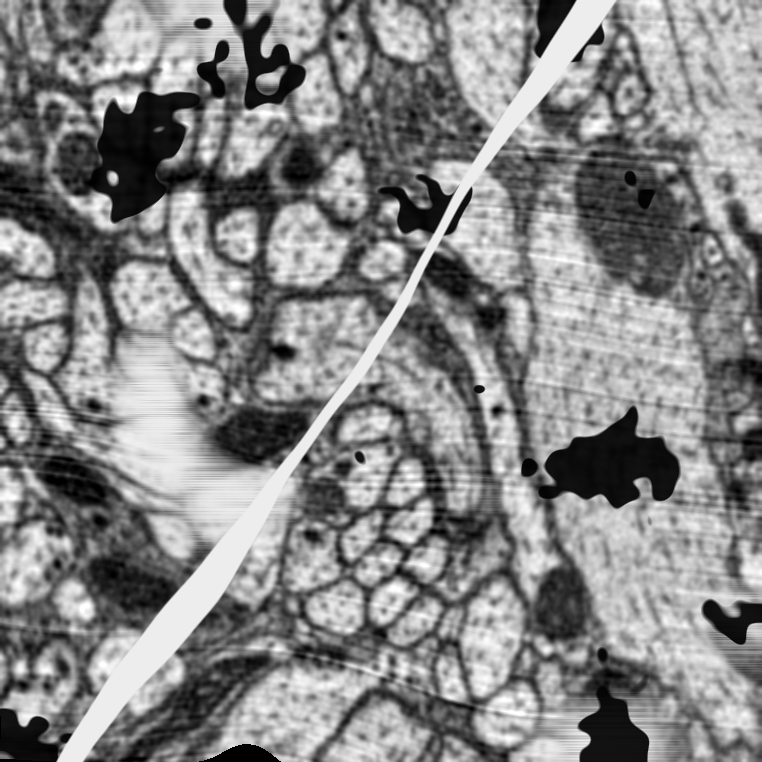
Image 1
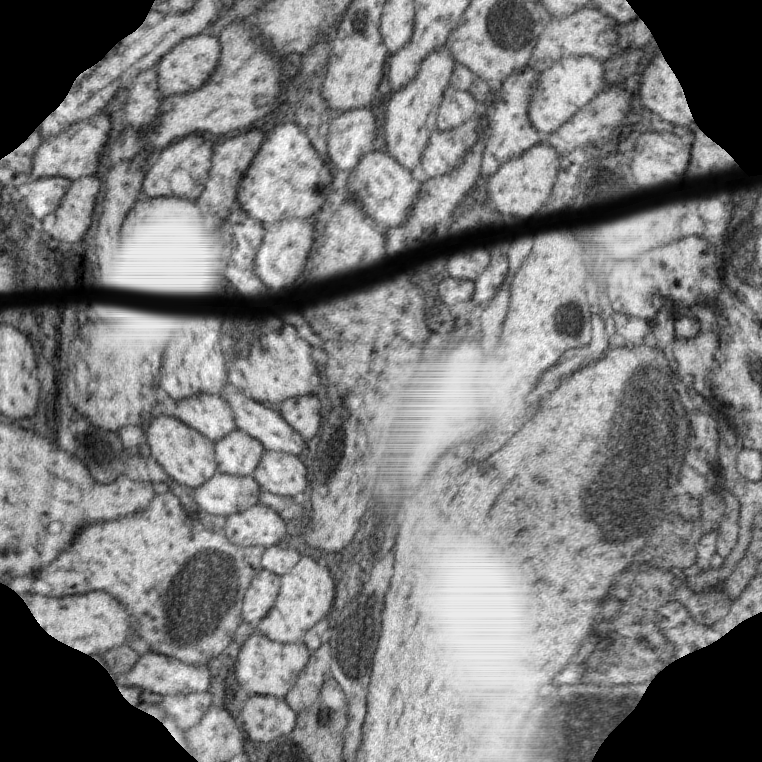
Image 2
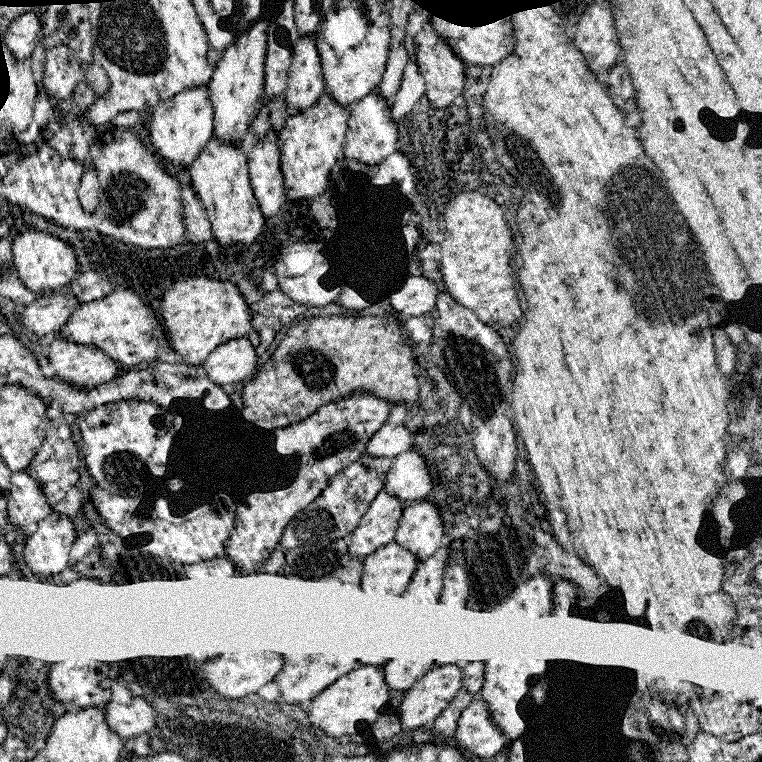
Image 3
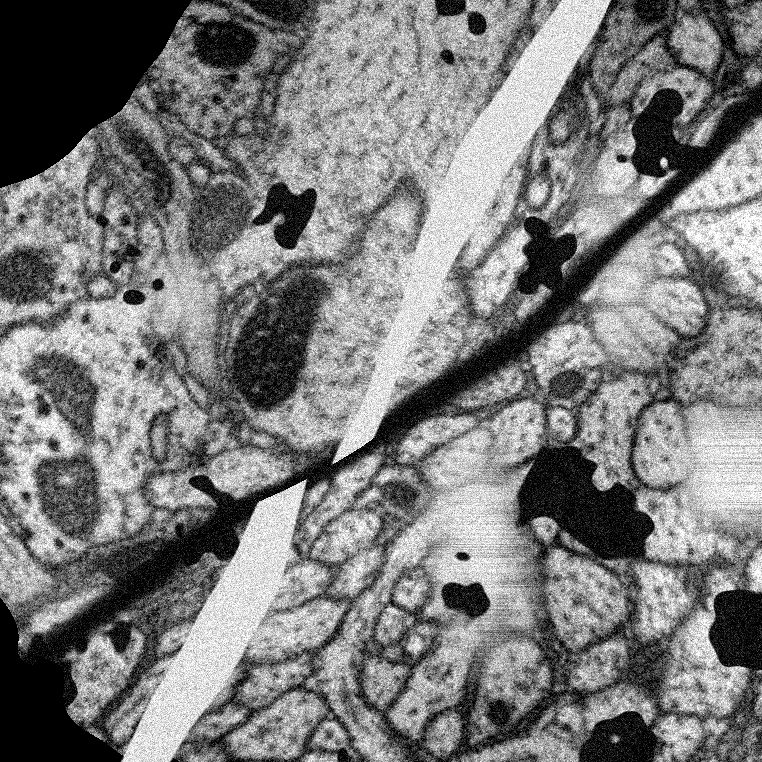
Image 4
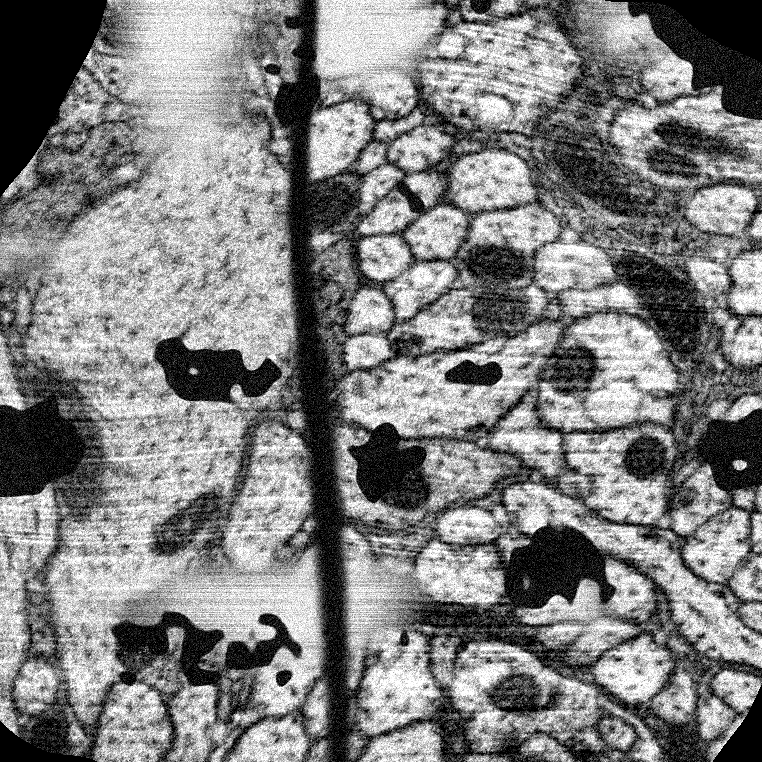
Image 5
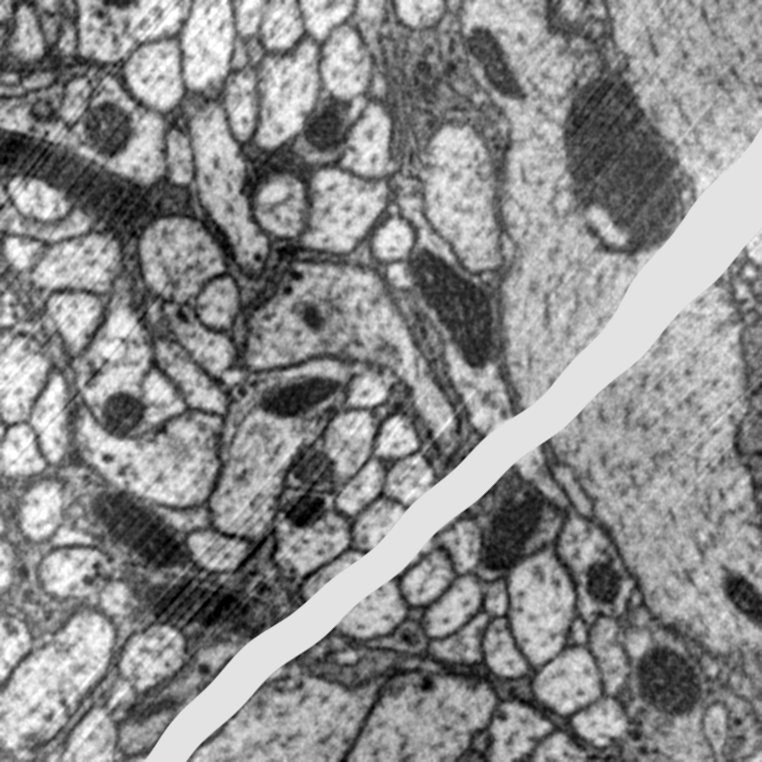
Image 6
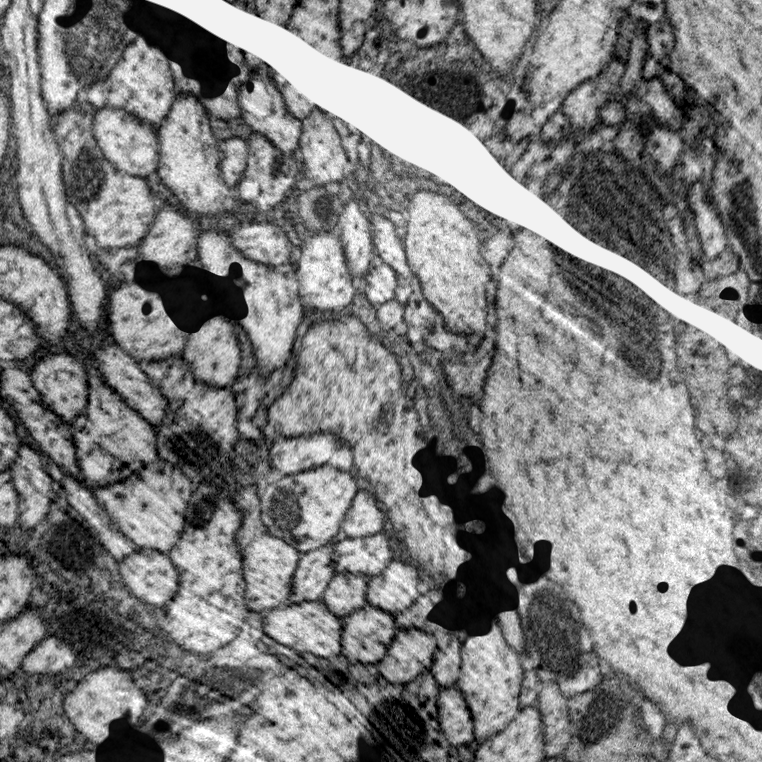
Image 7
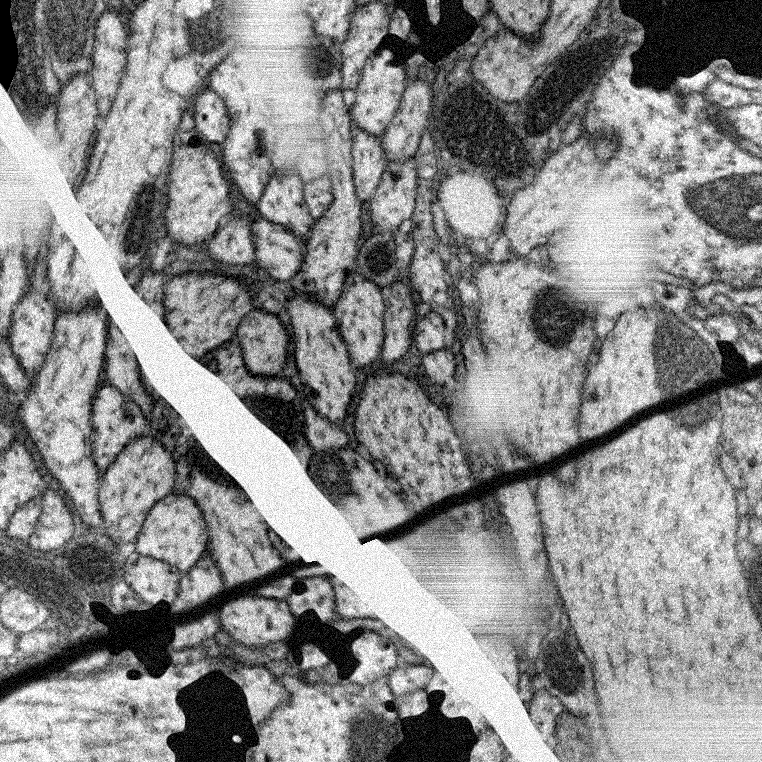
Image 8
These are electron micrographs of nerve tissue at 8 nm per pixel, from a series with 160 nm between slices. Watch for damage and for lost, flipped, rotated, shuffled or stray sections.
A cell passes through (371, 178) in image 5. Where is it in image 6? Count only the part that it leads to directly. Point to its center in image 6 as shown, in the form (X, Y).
(464, 543)

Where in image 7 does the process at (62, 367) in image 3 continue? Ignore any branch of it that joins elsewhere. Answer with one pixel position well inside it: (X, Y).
(60, 378)

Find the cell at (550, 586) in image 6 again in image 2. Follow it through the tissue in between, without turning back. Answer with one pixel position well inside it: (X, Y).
(308, 593)

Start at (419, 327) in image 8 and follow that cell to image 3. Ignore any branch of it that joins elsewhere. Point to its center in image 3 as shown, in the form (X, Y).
(416, 296)

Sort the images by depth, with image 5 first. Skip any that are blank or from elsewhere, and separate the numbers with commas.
5, 3, 6, 1, 7, 2, 8, 4

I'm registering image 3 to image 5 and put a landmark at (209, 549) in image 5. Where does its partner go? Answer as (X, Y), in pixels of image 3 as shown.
(512, 198)

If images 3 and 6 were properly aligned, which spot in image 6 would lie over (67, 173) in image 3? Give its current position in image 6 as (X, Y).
(48, 110)

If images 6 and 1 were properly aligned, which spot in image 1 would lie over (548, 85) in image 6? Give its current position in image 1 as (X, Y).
(562, 129)

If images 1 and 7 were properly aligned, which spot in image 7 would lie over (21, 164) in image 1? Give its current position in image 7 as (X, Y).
(26, 179)

